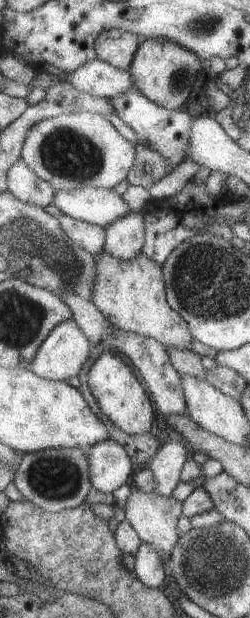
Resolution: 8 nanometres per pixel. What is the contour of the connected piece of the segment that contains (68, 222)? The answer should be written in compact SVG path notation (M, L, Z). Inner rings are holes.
M63 213L60 218L61 226L72 239L94 255L99 255L105 250L106 230L98 224L77 220Z

